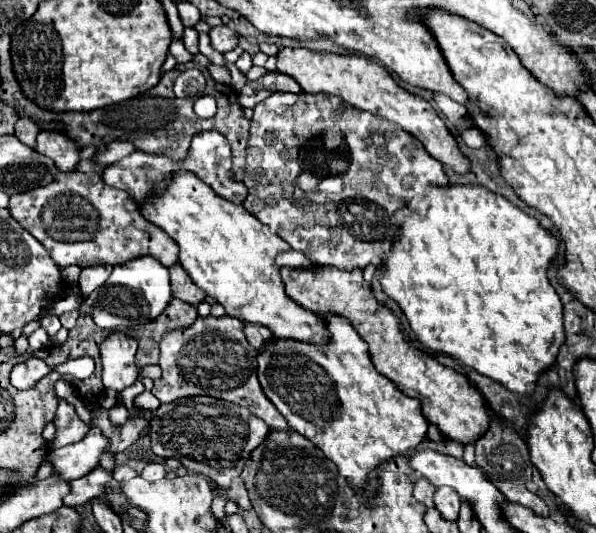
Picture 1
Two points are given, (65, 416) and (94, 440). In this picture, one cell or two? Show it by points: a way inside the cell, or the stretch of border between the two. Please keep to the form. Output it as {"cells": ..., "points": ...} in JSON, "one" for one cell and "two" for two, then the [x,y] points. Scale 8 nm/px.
{"cells":"two","points":[[50,448],[61,448],[75,444],[84,439],[90,428]]}

